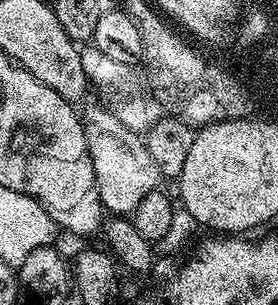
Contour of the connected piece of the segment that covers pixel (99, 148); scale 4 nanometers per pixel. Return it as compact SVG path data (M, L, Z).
M86 99L80 105L80 113L101 205L112 214L130 214L138 202L159 185L162 178L149 148L139 133L130 130L125 119L119 119L94 99Z

